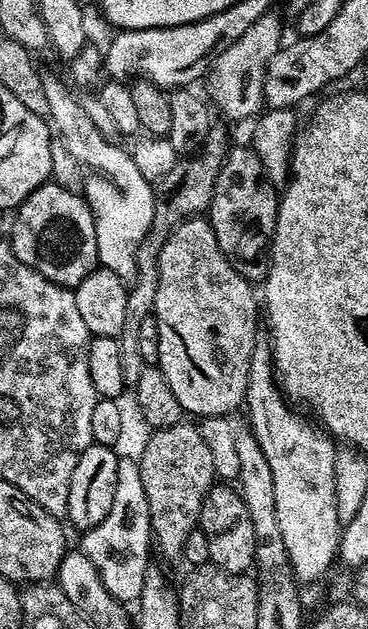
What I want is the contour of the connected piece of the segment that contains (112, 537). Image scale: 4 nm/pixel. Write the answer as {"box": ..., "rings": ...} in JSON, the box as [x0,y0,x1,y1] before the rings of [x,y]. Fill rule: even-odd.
{"box":[81,459,153,602],"rings":[[[120,459],[117,466],[115,497],[109,514],[101,523],[82,533],[81,550],[97,566],[101,582],[113,598],[124,602],[138,601],[141,590],[149,578],[147,567],[153,556],[153,537],[151,535],[151,515],[149,498],[145,498],[145,486],[141,486],[141,470],[133,460]]]}

